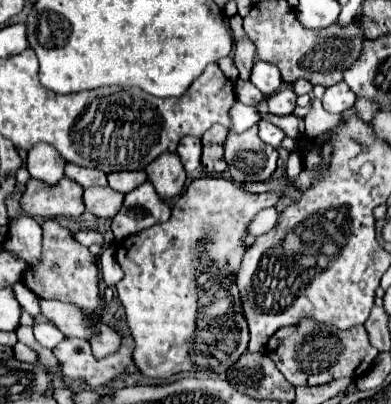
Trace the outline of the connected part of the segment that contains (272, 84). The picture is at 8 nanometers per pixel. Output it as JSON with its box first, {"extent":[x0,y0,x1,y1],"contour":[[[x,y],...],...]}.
{"extent":[250,59,282,95],"contour":[[[260,59],[254,61],[250,81],[252,81],[264,95],[270,95],[270,93],[278,91],[278,87],[282,85],[282,77],[280,77],[280,71],[276,69],[276,65],[266,63],[266,61],[260,61]]]}

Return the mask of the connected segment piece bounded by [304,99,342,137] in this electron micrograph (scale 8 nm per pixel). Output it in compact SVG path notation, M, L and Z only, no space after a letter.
M314 99L314 101L312 101L312 107L310 107L310 111L308 111L308 115L304 117L304 121L306 121L306 137L316 137L316 135L320 135L322 131L326 131L326 129L330 129L332 125L336 125L340 119L342 119L340 113L338 113L338 115L328 113L328 111L322 107L320 99Z

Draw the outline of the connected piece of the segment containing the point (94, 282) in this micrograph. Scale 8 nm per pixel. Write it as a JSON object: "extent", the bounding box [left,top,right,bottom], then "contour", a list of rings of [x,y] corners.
{"extent":[22,219,102,313],"contour":[[[48,219],[42,225],[42,259],[38,265],[28,265],[22,275],[22,283],[34,291],[40,299],[70,301],[88,313],[94,313],[102,305],[102,295],[98,289],[98,259],[74,239],[74,233],[62,227],[58,221]]]}

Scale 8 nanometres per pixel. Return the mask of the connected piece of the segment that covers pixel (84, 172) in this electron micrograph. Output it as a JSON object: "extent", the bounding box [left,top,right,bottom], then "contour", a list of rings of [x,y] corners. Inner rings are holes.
{"extent":[66,163,106,187],"contour":[[[72,163],[66,165],[66,177],[74,179],[82,187],[92,187],[92,185],[104,187],[106,185],[106,175],[100,173],[100,169],[84,169],[84,167],[78,167]]]}

